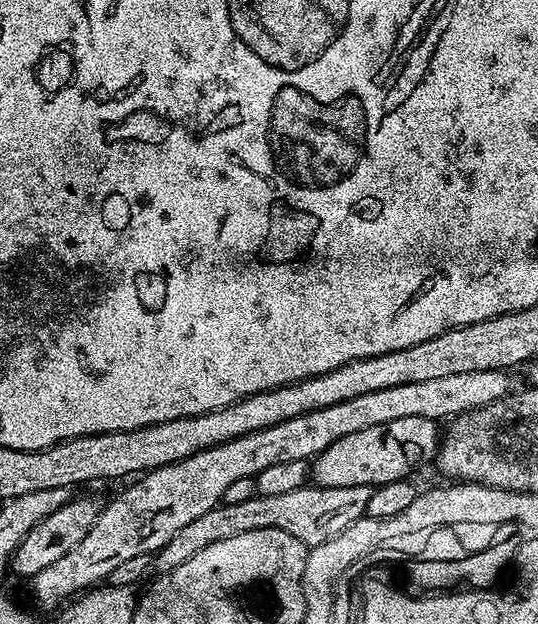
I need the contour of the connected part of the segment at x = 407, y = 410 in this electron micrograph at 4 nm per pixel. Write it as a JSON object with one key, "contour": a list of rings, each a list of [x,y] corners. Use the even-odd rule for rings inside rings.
{"contour":[[[510,371],[452,373],[433,381],[412,381],[408,385],[392,385],[392,389],[376,389],[376,393],[360,393],[360,397],[351,397],[349,401],[244,433],[244,437],[197,451],[178,463],[147,471],[134,481],[139,483],[124,488],[110,504],[107,502],[103,506],[98,523],[92,525],[88,537],[84,537],[76,549],[64,553],[64,557],[48,565],[48,569],[40,569],[40,573],[29,576],[30,591],[40,606],[57,608],[71,597],[101,584],[105,580],[102,578],[112,574],[117,567],[141,555],[153,556],[176,532],[184,529],[184,525],[223,502],[228,485],[238,478],[254,479],[268,469],[268,465],[284,465],[284,461],[312,461],[324,453],[332,441],[340,441],[340,437],[348,437],[348,433],[360,433],[360,429],[368,429],[371,425],[384,425],[384,421],[400,421],[400,417],[449,421],[465,411],[487,407],[492,401],[514,394],[516,384],[512,376]]]}

